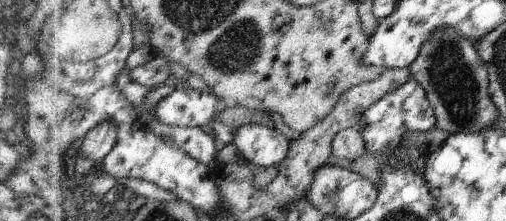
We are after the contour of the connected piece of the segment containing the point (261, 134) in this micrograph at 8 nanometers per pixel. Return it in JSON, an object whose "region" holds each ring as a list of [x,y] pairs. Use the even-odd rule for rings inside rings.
{"region":[[[250,122],[240,126],[236,135],[234,142],[239,151],[258,166],[280,167],[292,151],[292,141],[274,126]]]}

